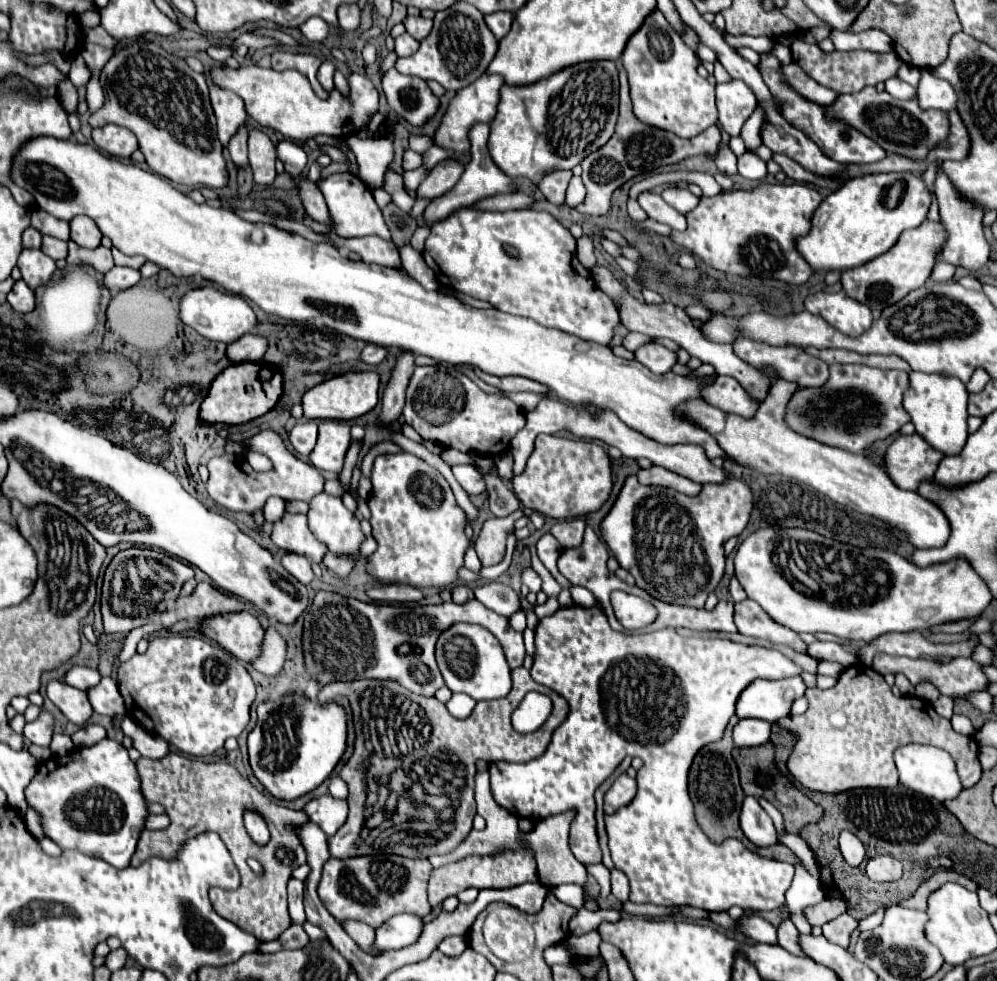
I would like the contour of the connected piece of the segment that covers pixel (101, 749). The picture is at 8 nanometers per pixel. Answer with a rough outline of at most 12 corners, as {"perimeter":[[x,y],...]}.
{"perimeter":[[113,739],[51,757],[27,805],[61,849],[129,865],[147,803]]}

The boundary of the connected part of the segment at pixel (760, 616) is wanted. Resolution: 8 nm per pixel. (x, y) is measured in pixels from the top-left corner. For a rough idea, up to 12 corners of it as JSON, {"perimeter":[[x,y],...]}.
{"perimeter":[[755,601],[735,603],[739,633],[807,655],[807,643]]}

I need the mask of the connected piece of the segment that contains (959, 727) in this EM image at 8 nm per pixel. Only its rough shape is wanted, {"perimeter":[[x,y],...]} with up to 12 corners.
{"perimeter":[[953,715],[951,725],[957,733],[973,737],[973,723],[963,715]]}

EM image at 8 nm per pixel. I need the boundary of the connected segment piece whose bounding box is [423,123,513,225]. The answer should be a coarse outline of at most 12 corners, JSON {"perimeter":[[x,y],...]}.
{"perimeter":[[489,125],[471,129],[471,161],[423,219],[435,223],[481,197],[511,193],[487,151]]}

